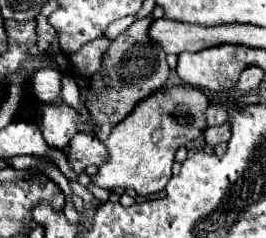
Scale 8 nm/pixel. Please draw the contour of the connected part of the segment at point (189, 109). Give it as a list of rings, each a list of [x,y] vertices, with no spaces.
[[[178,86],[178,88],[162,88],[152,96],[144,98],[132,114],[128,114],[122,122],[118,122],[110,136],[104,140],[108,150],[108,162],[98,166],[98,172],[90,178],[92,186],[100,186],[104,190],[136,190],[140,196],[148,196],[164,190],[172,176],[174,152],[178,146],[188,144],[198,138],[206,130],[204,110],[208,108],[208,96],[196,88]]]

